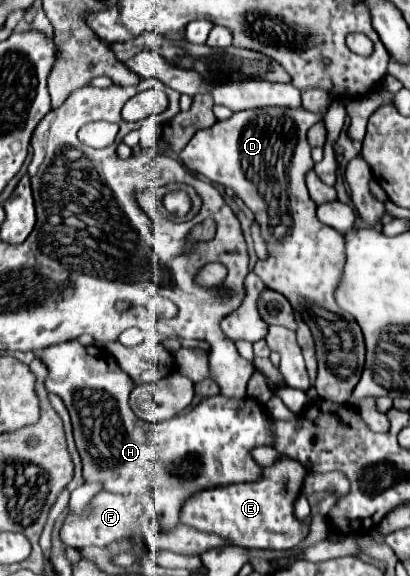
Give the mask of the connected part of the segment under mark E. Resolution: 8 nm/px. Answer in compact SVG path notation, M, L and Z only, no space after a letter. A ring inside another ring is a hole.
M282 458L274 466L264 468L264 478L260 482L220 486L220 490L208 490L208 494L190 498L180 512L180 522L196 530L215 533L232 546L274 550L294 548L310 534L310 528L292 514L304 476L306 468L298 460Z

